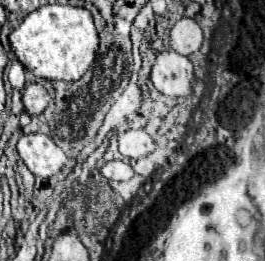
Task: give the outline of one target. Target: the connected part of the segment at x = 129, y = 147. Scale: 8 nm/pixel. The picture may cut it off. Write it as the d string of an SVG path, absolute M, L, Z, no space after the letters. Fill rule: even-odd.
M143 129L125 131L119 135L119 153L127 159L145 157L145 155L153 153L153 149L155 149L155 143Z

